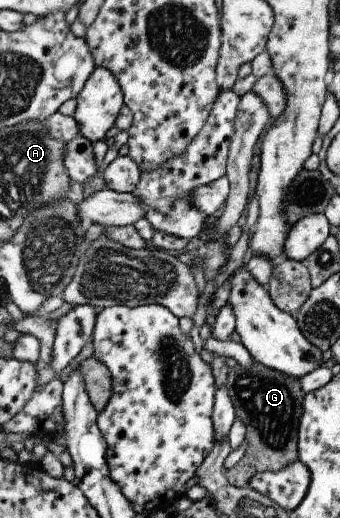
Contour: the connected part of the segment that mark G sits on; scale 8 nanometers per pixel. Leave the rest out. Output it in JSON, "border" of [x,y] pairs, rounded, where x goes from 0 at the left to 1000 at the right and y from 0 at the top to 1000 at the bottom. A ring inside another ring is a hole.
{"border":[[[750,697],[732,710],[709,701],[674,712],[665,751],[685,778],[694,807],[718,815],[726,865],[721,876],[671,911],[671,929],[694,942],[729,942],[747,915],[818,909],[876,884],[876,830],[897,759],[882,734],[788,712]]]}

